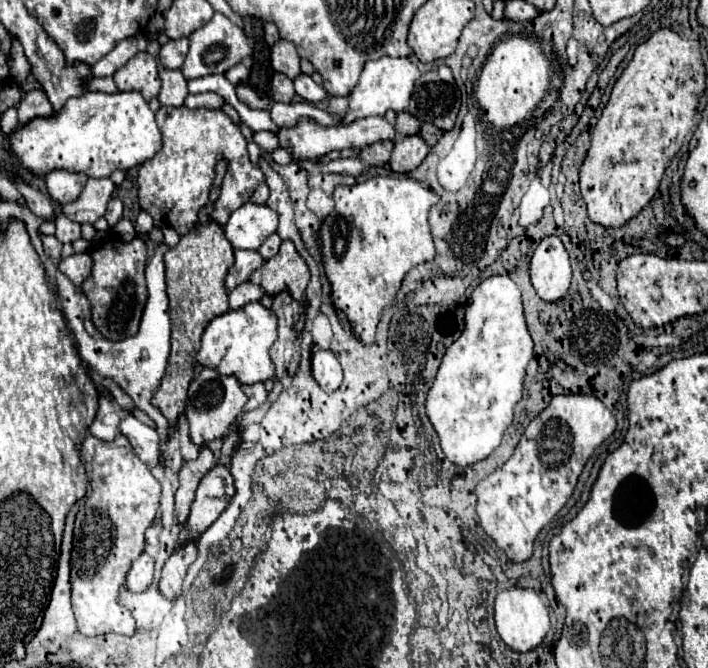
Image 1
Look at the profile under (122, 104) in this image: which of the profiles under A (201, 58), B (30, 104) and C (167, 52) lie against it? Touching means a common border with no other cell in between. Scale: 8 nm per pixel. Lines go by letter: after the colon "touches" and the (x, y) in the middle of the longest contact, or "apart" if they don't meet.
A: apart
B: touches (35, 118)
C: apart

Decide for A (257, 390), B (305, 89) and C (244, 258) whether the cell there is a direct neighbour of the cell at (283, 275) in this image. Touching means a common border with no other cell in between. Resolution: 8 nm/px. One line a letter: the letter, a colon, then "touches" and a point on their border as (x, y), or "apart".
A: apart
B: apart
C: touches (255, 270)

